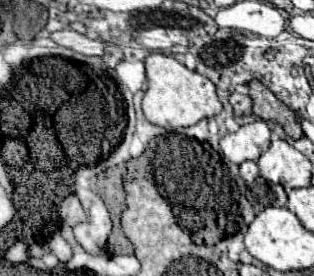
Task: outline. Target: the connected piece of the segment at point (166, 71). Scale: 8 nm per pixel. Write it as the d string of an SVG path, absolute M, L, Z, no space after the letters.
M152 52L146 56L144 64L148 76L148 90L142 98L142 110L148 122L176 130L176 128L192 126L204 118L212 118L222 112L222 104L216 96L214 84L208 78L200 76L198 72L188 70L174 56Z

